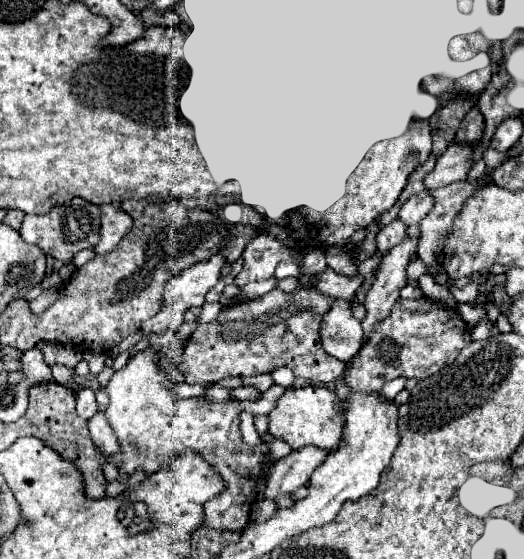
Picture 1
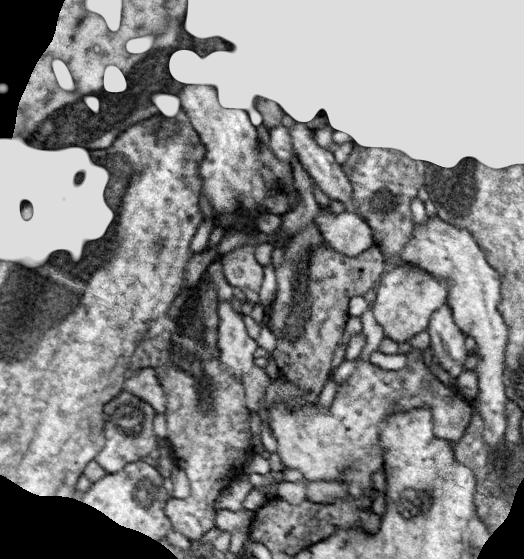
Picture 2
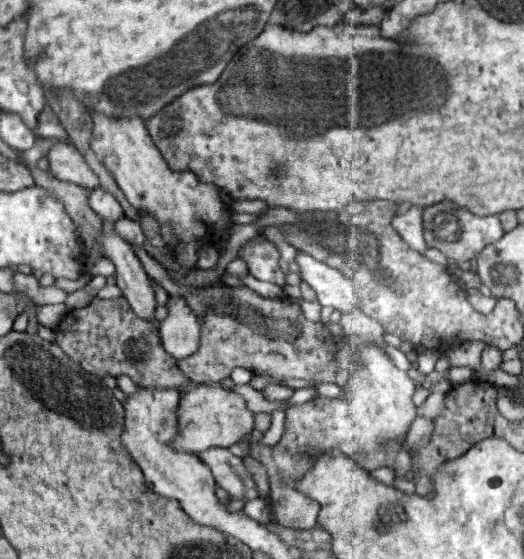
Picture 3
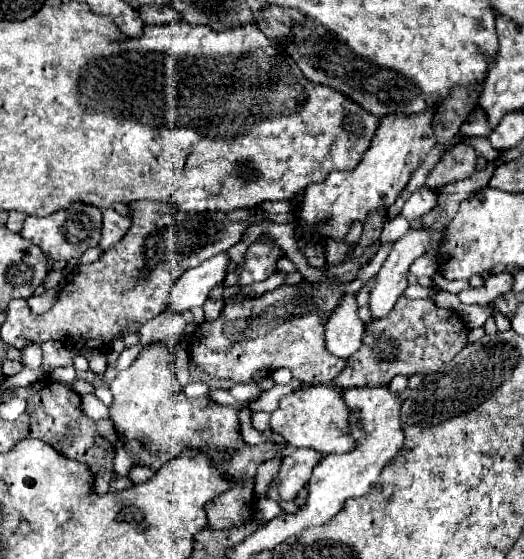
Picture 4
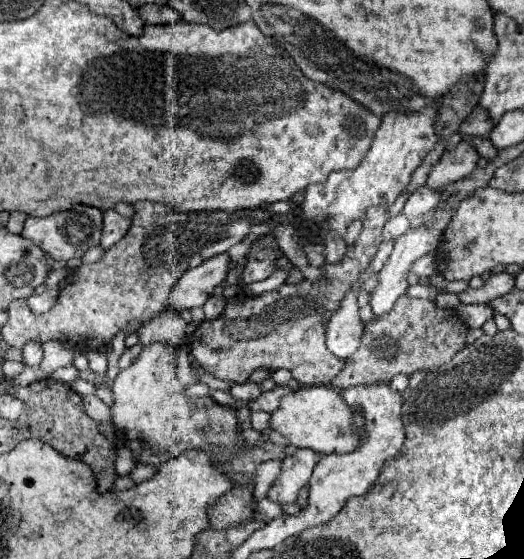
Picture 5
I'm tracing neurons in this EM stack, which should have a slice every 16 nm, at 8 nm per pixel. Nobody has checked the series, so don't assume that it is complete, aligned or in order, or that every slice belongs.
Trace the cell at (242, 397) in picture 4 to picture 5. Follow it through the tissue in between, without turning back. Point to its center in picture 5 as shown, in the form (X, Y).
(250, 391)

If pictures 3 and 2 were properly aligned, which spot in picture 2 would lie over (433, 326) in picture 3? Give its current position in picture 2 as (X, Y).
(224, 453)

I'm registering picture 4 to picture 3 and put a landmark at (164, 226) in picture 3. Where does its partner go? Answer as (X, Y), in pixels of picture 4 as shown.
(359, 226)

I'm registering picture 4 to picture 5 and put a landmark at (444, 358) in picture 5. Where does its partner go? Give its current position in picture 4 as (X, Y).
(444, 358)

